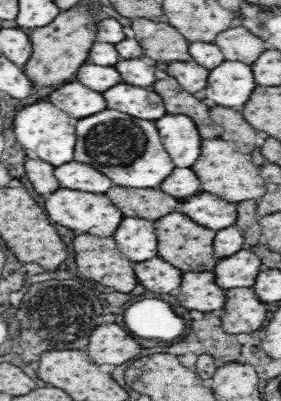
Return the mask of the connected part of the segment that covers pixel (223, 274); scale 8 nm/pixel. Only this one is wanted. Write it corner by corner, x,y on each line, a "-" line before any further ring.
245,246
245,249
235,252
235,255
217,261
215,283
225,291
233,287
252,287
261,264
259,256

